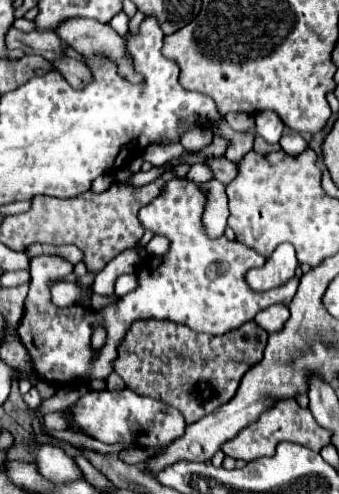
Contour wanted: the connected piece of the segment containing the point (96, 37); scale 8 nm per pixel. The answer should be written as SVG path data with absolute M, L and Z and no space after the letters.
M73 17L63 21L53 29L63 43L73 47L77 53L89 57L93 53L105 53L107 57L115 59L119 65L119 73L123 77L129 77L129 81L141 81L137 73L133 73L133 67L125 59L125 45L123 39L109 27L93 19L81 19Z

